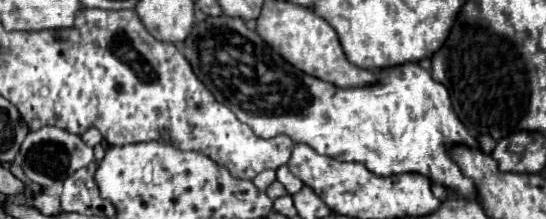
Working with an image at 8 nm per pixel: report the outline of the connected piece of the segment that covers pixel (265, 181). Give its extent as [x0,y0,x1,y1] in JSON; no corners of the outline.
[254,169,276,193]

